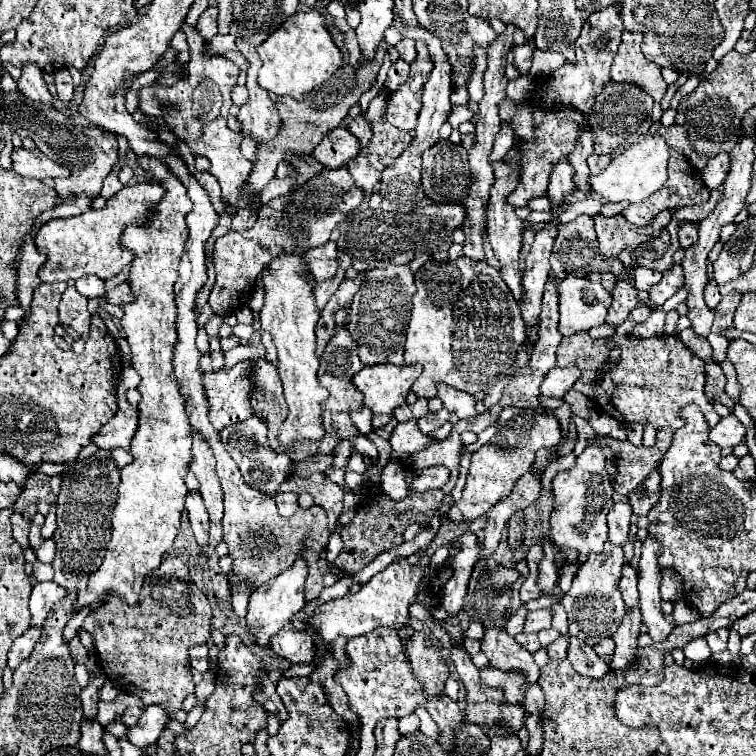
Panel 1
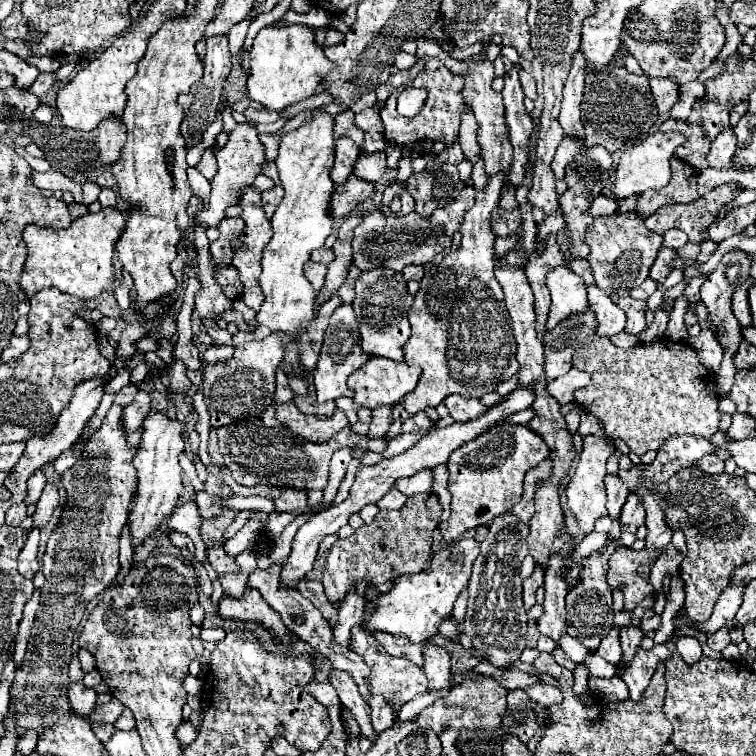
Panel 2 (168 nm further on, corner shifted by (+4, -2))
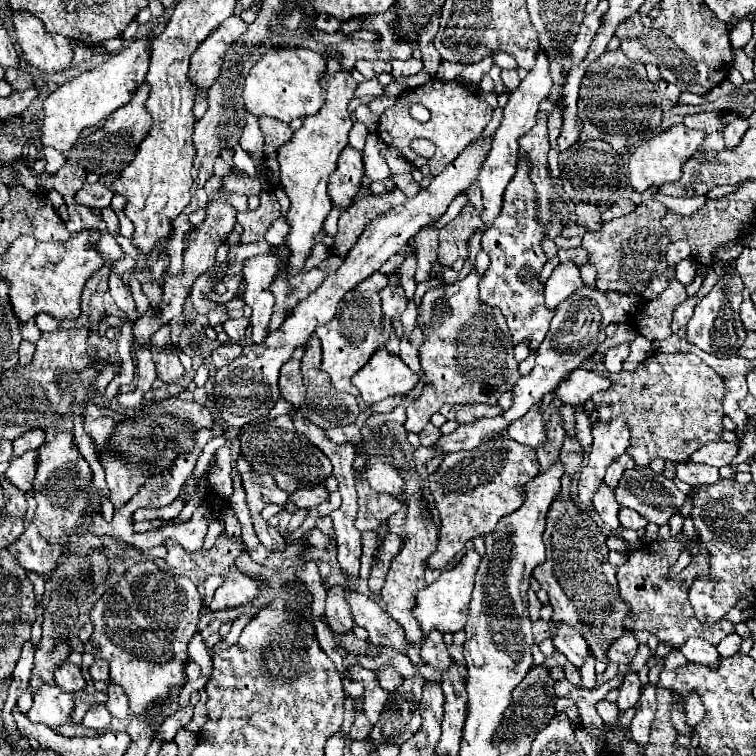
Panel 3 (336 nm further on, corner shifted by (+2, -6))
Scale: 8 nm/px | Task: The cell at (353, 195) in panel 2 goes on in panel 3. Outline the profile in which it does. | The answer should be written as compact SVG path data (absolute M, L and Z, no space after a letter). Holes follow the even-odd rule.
M387 178L386 180L373 182L370 184L370 188L368 188L368 190L370 190L371 194L376 195L388 193L390 190L394 190L394 188L396 188L396 184L394 184L390 178Z

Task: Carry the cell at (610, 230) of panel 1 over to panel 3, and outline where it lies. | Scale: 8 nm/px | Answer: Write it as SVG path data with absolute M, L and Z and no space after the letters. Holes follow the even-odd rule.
M646 200L636 206L634 212L604 222L598 232L588 232L582 238L582 246L588 250L588 260L596 266L596 288L616 290L622 294L642 294L644 288L658 278L666 268L666 248L670 244L668 232L662 226L662 218L666 216L668 208L658 200Z

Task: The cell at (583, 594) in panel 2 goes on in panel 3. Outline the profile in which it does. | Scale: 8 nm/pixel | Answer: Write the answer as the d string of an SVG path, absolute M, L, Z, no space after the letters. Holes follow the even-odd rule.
M604 482L600 484L598 492L592 498L592 504L594 504L596 512L600 514L602 522L606 524L606 528L610 528L610 530L618 530L620 528L620 522L618 522L620 506L614 500L614 492L608 488L608 484L604 484Z

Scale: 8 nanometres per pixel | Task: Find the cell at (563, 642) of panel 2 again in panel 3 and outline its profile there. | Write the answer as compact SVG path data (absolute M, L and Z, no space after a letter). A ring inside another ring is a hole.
M590 656L588 660L586 660L586 664L584 664L584 668L582 668L582 686L586 688L586 690L594 690L596 688L596 672L594 672L594 664L596 664L596 660Z

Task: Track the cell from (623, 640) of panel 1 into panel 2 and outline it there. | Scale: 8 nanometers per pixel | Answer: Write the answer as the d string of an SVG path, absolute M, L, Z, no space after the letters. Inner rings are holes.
M660 644L658 650L638 648L630 662L618 664L616 674L626 682L632 700L640 700L642 692L648 688L648 684L652 680L652 674L656 670L658 660L668 660L668 656L670 656L670 650L664 644Z

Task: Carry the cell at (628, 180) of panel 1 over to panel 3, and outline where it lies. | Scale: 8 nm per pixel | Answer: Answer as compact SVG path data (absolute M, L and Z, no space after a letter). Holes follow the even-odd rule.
M674 124L668 130L660 132L658 136L650 138L648 142L640 144L634 154L630 156L630 182L634 186L634 192L644 192L650 186L662 186L666 182L676 182L682 176L682 166L704 140L702 130L690 130L684 124Z

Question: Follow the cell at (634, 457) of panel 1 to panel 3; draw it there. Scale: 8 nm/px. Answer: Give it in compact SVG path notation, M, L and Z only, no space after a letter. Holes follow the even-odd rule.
M720 440L720 442L704 444L700 450L696 450L690 456L690 460L722 468L722 466L730 466L732 460L736 458L736 454L738 454L738 444L734 444L734 442L722 442Z

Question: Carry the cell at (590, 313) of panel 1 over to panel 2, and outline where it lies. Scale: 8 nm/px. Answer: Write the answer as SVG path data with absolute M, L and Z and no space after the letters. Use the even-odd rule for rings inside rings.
M580 284L580 288L550 288L552 304L546 328L552 330L560 320L566 320L568 316L580 314L588 310L588 298L586 298L586 286Z

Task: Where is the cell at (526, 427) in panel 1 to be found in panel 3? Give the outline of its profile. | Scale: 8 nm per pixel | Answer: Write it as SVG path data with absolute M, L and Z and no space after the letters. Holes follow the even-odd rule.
M506 436L484 440L470 452L448 454L436 468L436 472L428 476L428 490L434 498L442 528L438 548L426 560L426 566L432 570L440 570L466 546L468 540L490 534L502 516L522 506L524 494L520 492L520 488L538 472L540 464L536 458L536 450L522 446Z

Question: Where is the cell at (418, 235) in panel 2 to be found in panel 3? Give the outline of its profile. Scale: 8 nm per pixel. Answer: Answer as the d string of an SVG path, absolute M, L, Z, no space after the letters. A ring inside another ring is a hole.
M466 204L458 218L446 224L440 230L440 248L438 248L438 262L442 266L452 266L458 258L468 258L468 240L474 232L482 232L486 226L480 220L480 214Z

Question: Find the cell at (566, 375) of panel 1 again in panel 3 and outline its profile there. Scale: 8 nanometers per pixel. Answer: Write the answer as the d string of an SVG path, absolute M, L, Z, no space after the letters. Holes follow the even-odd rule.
M574 370L566 382L556 388L556 396L570 406L584 404L592 394L610 388L610 380L586 370Z

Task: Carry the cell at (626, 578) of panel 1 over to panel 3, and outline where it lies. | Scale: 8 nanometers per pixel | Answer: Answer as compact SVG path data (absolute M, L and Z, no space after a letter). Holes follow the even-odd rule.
M628 672L624 684L620 686L620 696L616 700L616 706L618 706L620 714L624 714L628 708L632 708L638 702L638 696L640 696L640 680L638 680L638 674Z

